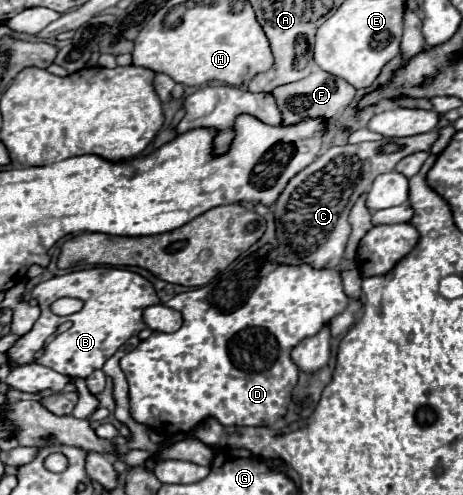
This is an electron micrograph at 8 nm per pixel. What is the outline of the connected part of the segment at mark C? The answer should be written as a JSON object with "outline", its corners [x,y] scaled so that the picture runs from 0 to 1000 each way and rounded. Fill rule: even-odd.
{"outline":[[[933,263],[881,279],[825,279],[816,287],[713,295],[704,311],[695,311],[683,327],[661,335],[622,368],[600,408],[592,412],[596,477],[605,497],[596,529],[665,529],[678,541],[730,541],[743,517],[747,485],[756,477],[752,428],[778,392],[799,380],[816,352],[847,347],[873,315],[929,303],[942,279],[946,263]]]}

